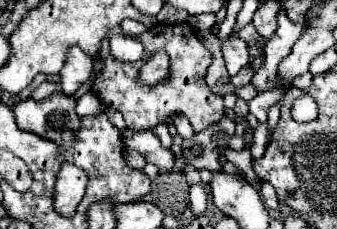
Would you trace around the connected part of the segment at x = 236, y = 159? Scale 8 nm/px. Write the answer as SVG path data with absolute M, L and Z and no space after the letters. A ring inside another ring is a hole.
M249 124L246 125L244 131L244 148L241 151L225 149L224 154L227 161L234 163L245 174L249 182L256 184L256 188L260 189L261 182L258 175L253 171L252 157L250 151L250 143L252 140L253 129Z

